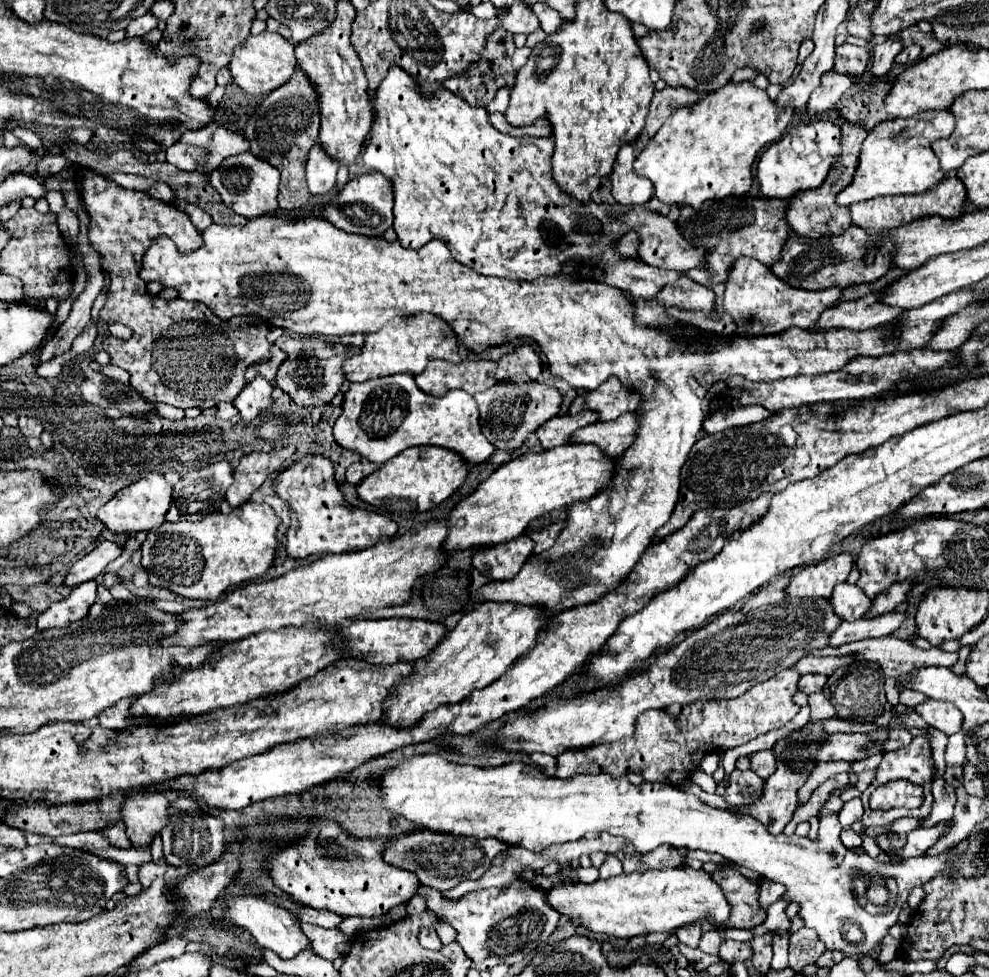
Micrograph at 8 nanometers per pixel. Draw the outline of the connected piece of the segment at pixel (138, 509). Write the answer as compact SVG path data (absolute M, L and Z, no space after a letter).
M148 473L146 477L138 479L136 483L118 491L104 507L98 511L98 519L112 531L112 533L138 533L156 529L166 521L166 513L172 501L172 485L160 473Z

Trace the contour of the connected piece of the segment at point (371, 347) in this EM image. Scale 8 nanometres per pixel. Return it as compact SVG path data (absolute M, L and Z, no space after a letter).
M420 313L408 321L388 323L378 333L366 335L366 343L360 355L354 355L342 363L346 379L352 383L362 383L376 377L386 377L394 373L410 373L418 375L432 359L444 359L452 363L460 363L462 357L458 353L458 343L450 329L444 325L442 319L430 313Z

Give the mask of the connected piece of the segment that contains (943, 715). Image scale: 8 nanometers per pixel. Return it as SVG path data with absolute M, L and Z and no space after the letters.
M928 699L914 707L914 711L934 729L954 735L962 729L962 711L956 705L950 705L948 701L934 701Z

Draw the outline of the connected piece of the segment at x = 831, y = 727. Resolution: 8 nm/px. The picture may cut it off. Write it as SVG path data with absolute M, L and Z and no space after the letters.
M834 719L820 723L820 727L822 727L822 731L824 731L824 733L836 733L836 731L852 731L852 723L848 723L848 721L834 721Z

